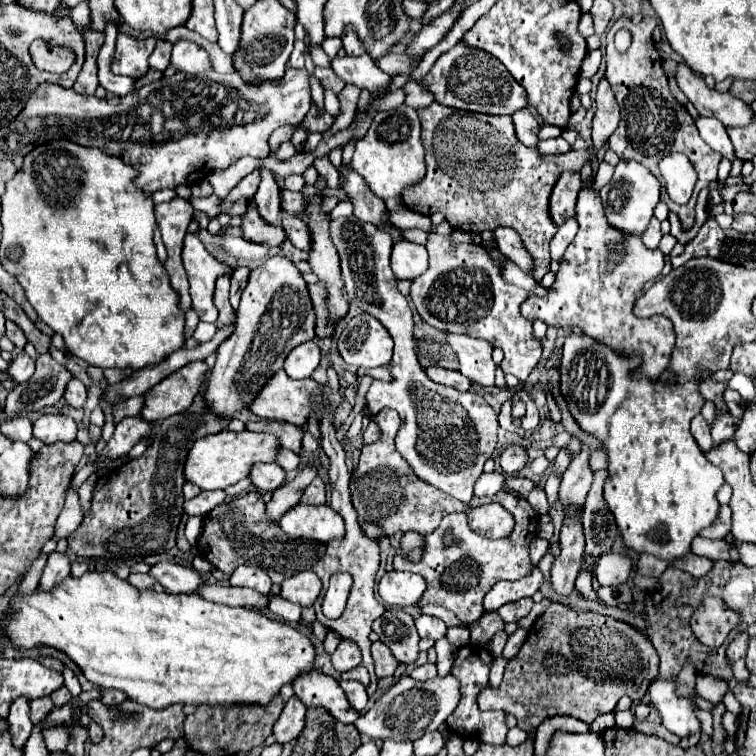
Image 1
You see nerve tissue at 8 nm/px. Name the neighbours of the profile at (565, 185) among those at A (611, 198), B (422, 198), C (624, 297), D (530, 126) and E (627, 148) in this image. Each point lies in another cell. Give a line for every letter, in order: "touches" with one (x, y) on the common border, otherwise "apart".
A: apart
B: touches (551, 192)
C: touches (576, 200)
D: apart
E: apart

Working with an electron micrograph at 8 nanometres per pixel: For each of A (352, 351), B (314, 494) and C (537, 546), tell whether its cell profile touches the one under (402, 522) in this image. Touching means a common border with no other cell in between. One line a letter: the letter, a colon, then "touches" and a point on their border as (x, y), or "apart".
A: apart
B: apart
C: apart

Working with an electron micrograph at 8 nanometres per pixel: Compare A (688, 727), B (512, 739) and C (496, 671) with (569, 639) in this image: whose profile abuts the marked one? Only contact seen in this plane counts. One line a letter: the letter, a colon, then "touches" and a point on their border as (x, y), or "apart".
A: touches (650, 685)
B: touches (523, 730)
C: touches (501, 678)

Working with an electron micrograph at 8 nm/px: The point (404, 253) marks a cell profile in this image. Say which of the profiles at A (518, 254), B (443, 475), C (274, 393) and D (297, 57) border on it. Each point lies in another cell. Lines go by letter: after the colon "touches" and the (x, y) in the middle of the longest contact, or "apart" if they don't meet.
A: apart
B: touches (390, 261)
C: apart
D: apart

